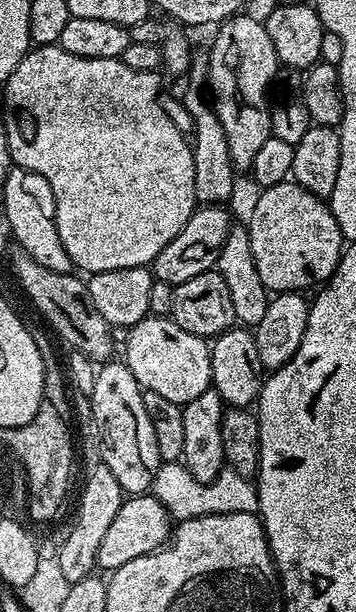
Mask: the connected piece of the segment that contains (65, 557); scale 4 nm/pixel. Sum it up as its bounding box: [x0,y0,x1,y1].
[60,466,123,585]

